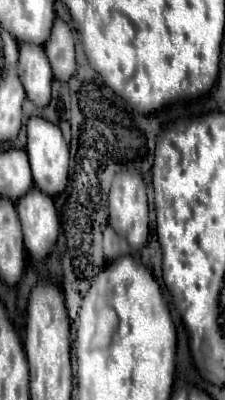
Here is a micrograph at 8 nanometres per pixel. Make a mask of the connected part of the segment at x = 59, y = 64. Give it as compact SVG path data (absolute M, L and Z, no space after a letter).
M56 16L56 20L54 20L54 26L52 26L52 32L44 44L44 50L46 50L46 56L50 60L54 76L58 80L68 82L76 70L74 38L72 38L70 26L60 16Z

